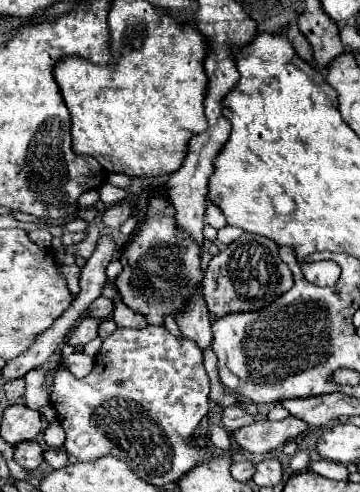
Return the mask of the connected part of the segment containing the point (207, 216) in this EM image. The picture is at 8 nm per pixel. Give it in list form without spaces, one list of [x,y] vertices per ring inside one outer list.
[[[212,203],[212,209],[206,209],[206,211],[204,211],[204,221],[206,221],[208,225],[212,225],[214,229],[226,227],[226,219],[224,219],[222,211],[218,209],[218,205],[214,205],[214,203]]]

